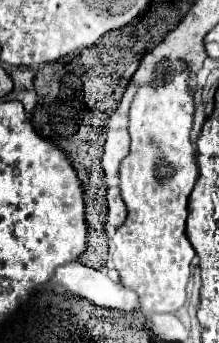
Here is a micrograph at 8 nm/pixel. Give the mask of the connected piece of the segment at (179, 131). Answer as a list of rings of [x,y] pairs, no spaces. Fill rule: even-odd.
[[[175,73],[165,83],[157,87],[141,87],[133,97],[129,109],[129,135],[131,135],[131,151],[121,161],[119,177],[121,177],[121,197],[127,205],[127,221],[109,233],[109,259],[113,267],[119,267],[121,283],[127,289],[133,289],[139,295],[141,311],[145,315],[151,313],[175,313],[185,303],[185,287],[191,275],[191,259],[195,257],[195,249],[185,235],[185,219],[187,219],[187,199],[197,181],[197,149],[189,141],[189,129],[193,119],[193,97],[187,91],[189,73]],[[159,171],[167,171],[167,177],[161,179]]]

